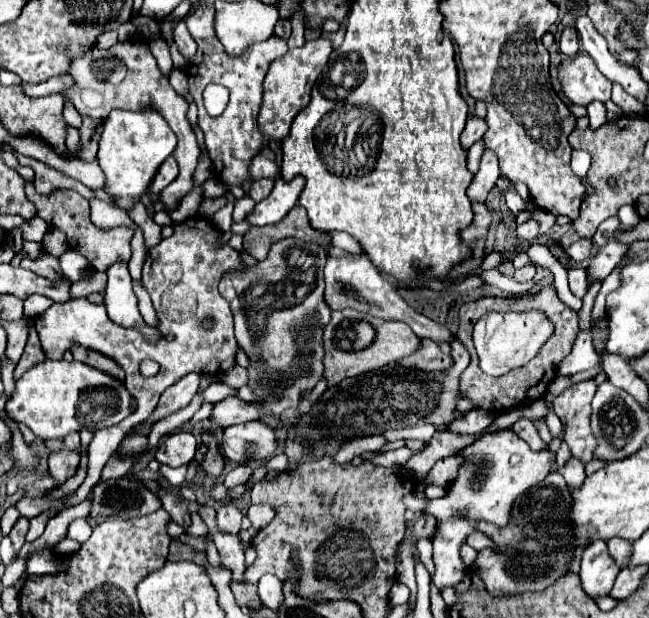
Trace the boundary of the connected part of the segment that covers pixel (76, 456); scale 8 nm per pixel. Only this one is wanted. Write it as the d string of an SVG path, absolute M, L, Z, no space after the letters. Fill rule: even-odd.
M56 451L56 453L50 453L48 465L50 465L50 475L56 479L56 483L60 487L60 485L66 483L66 479L76 475L76 469L80 465L80 453L78 451Z

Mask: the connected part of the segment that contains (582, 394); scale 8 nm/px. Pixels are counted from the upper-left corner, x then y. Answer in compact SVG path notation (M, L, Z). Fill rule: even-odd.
M582 381L572 389L566 389L554 403L556 415L566 425L564 441L570 447L572 457L582 463L592 461L592 449L596 447L596 439L590 433L590 401L596 393L594 381Z

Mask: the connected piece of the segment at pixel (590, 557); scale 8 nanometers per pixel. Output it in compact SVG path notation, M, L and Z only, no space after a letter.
M596 539L582 555L580 565L580 581L582 589L590 599L606 597L614 585L620 567L608 553L606 541Z

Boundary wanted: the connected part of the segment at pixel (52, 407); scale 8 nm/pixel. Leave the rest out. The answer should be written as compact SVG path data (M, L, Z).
M58 359L58 361L44 361L40 365L34 365L32 371L24 373L24 377L20 381L16 381L16 391L12 395L12 399L6 403L6 413L18 423L24 423L32 429L32 433L40 439L64 439L68 433L74 431L90 431L96 433L104 427L112 427L118 425L122 419L126 419L128 415L132 415L132 395L128 393L128 389L124 387L124 383L100 369L94 369L90 365L82 365L80 361L66 361L66 359Z

